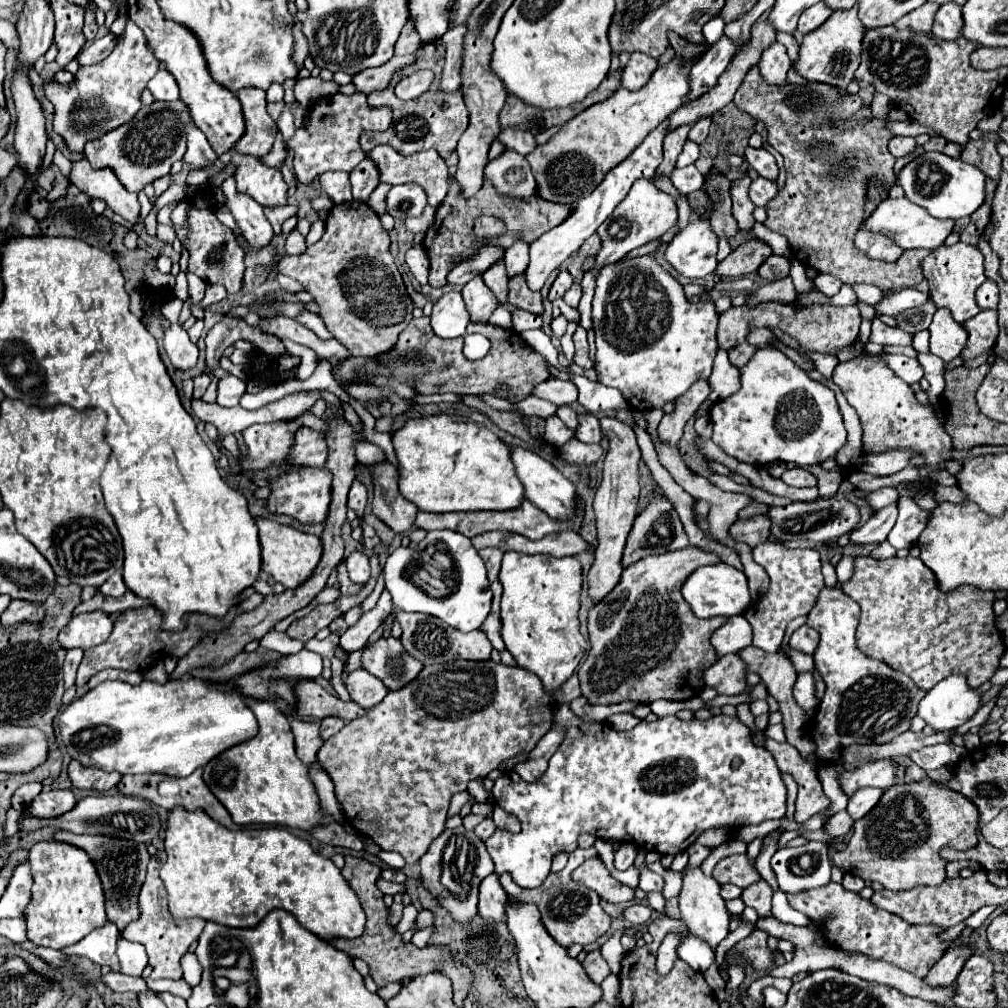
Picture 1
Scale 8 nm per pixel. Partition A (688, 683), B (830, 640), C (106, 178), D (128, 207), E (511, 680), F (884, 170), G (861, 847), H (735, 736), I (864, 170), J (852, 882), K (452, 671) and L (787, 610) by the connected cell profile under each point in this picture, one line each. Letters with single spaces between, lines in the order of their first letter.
A
B
C D
E K
F I
G
H
J
L

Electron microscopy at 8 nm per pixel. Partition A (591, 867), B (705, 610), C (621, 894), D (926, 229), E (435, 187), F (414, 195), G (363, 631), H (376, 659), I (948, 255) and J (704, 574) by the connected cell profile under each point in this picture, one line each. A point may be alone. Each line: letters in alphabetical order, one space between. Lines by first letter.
A C
B J
D
E
F
G
H
I

